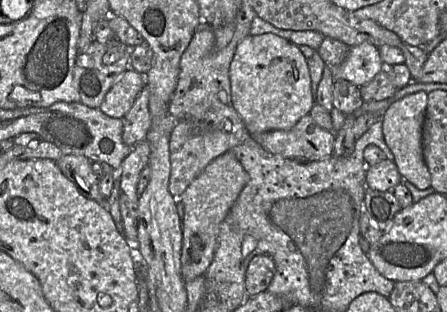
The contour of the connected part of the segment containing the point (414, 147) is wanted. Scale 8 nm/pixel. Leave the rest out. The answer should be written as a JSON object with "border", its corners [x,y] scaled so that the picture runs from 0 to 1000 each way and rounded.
{"border":[[[935,292],[879,327],[850,375],[864,462],[902,574],[940,609],[964,599],[964,561],[946,497],[944,420],[955,343],[955,298]]]}

